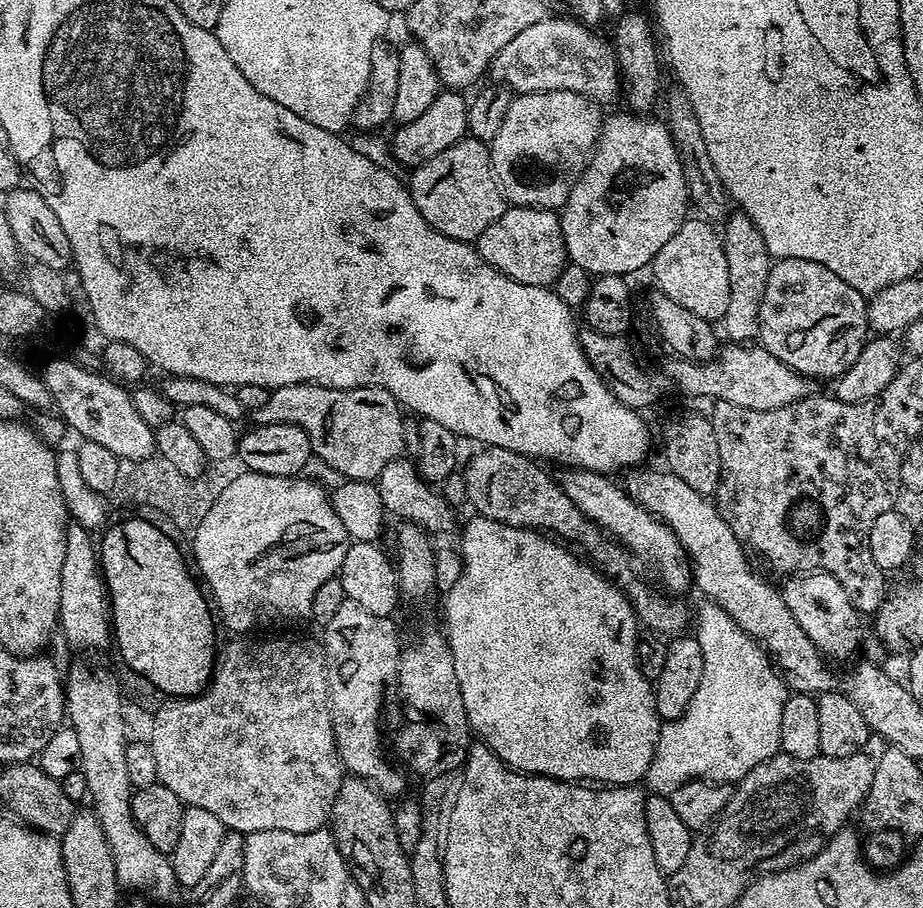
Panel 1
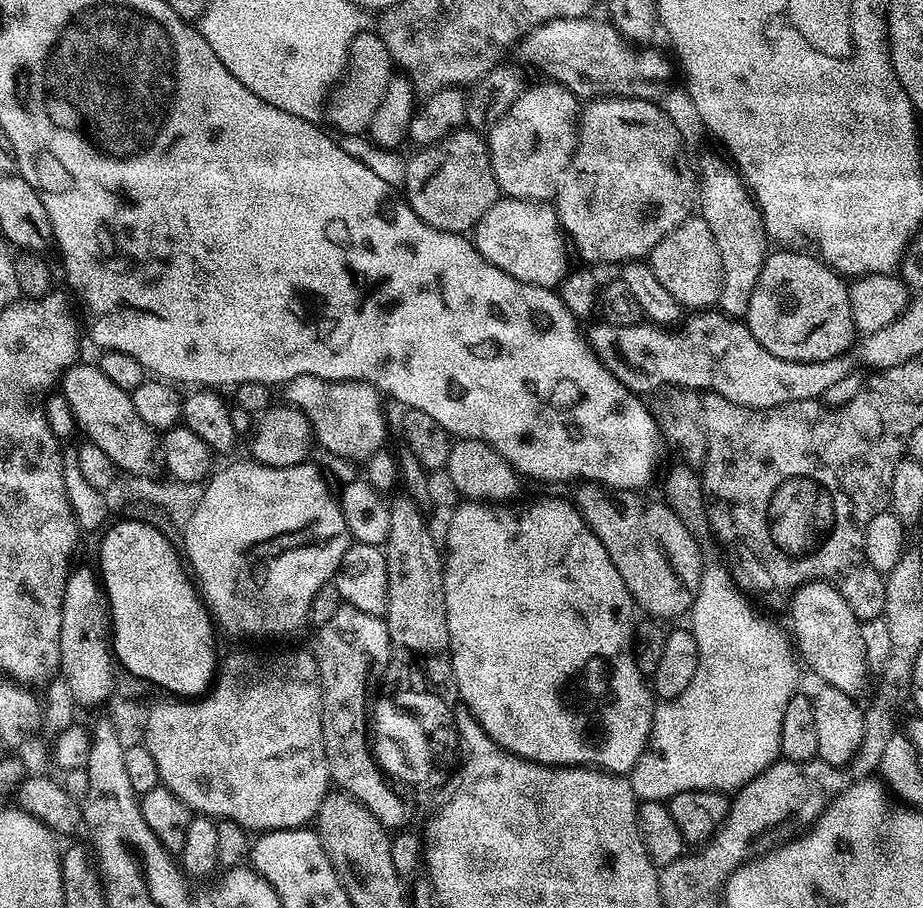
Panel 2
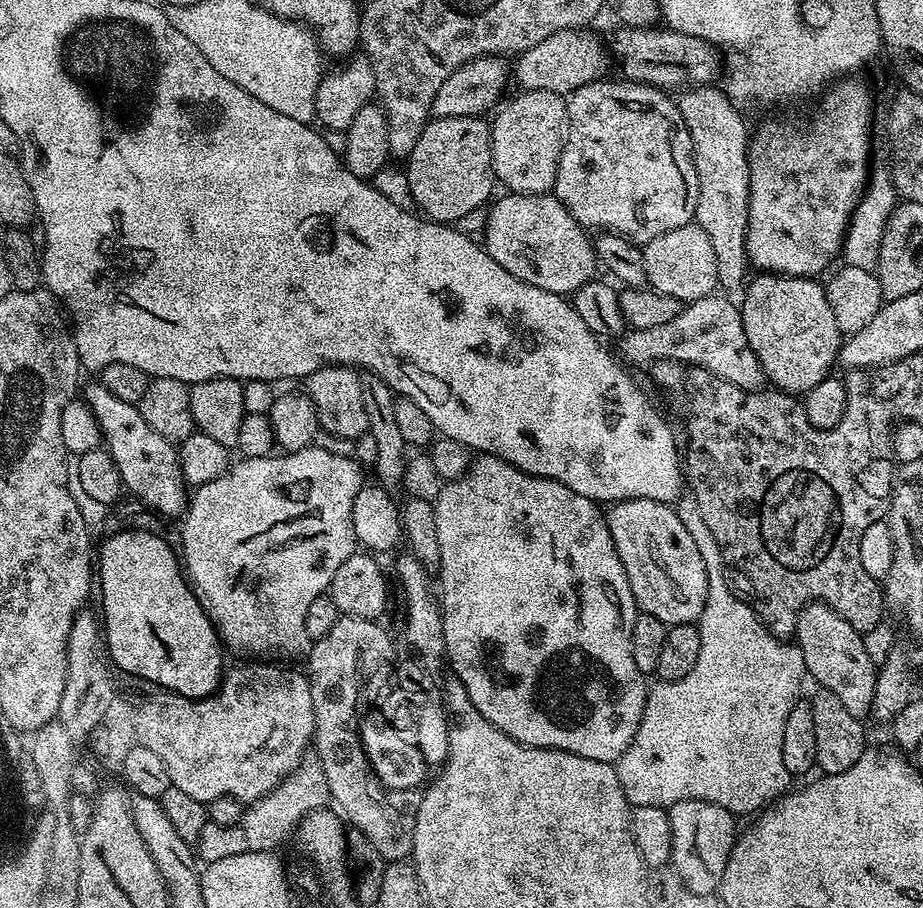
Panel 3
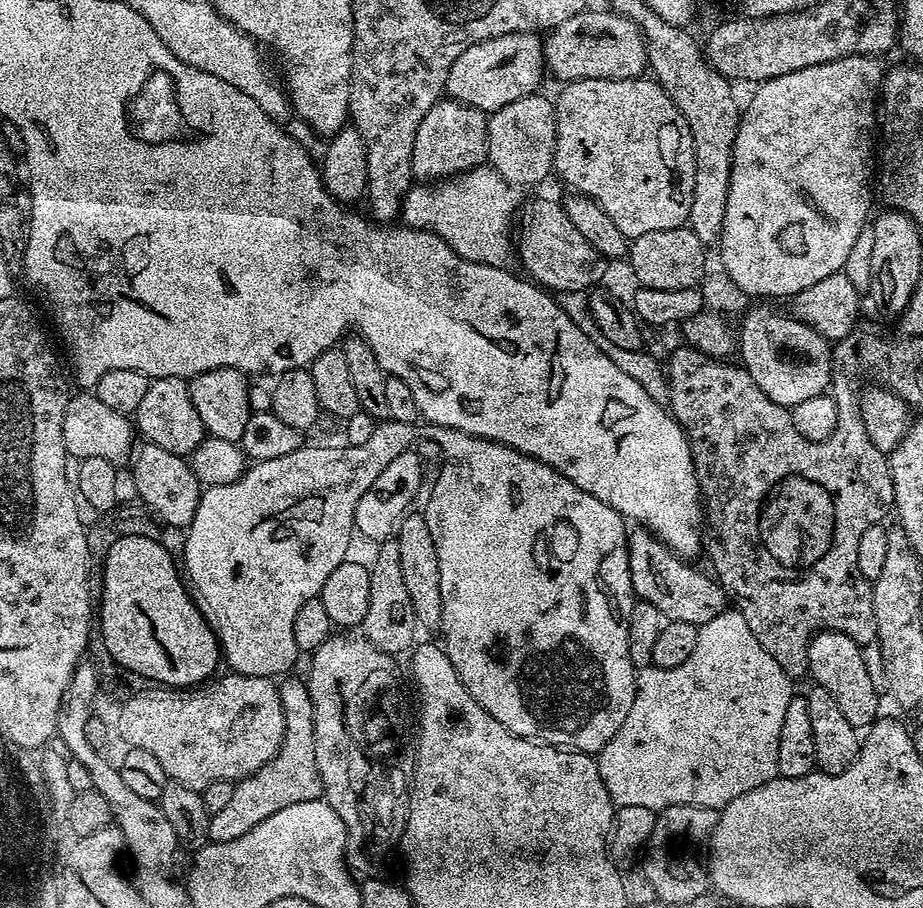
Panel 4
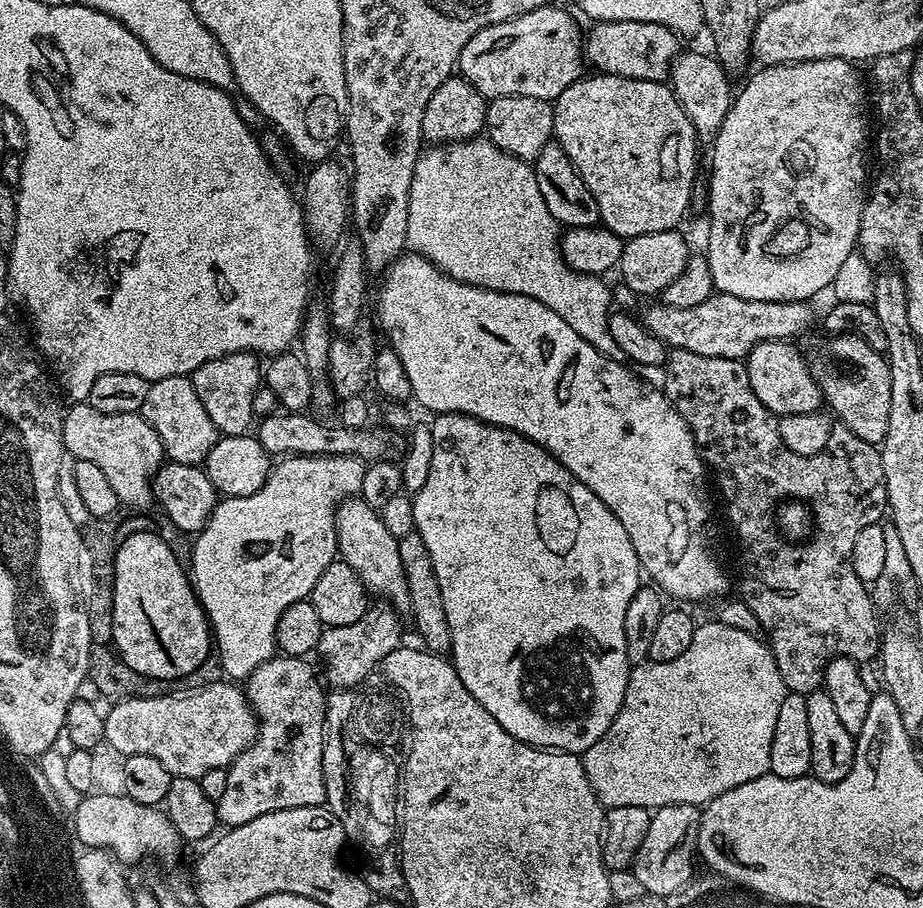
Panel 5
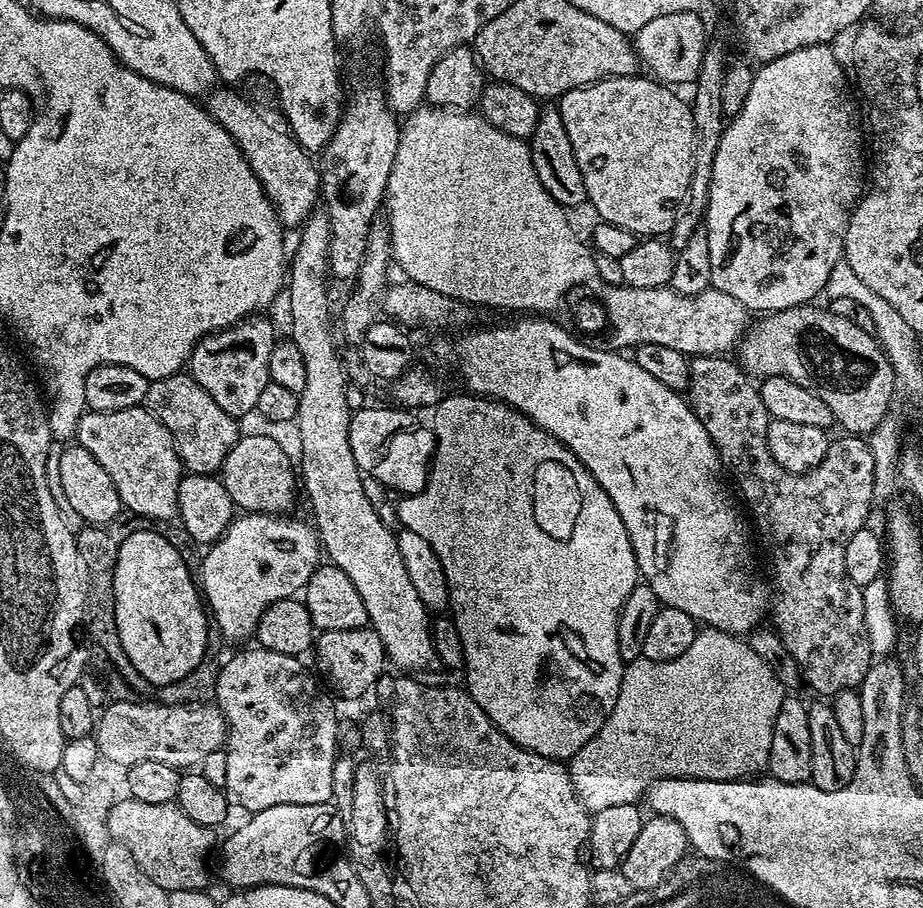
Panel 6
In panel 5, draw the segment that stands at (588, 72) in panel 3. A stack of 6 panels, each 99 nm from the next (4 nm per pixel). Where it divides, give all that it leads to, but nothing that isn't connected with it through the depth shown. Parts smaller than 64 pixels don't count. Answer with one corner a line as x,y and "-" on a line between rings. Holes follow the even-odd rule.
601,20
591,25
592,29
586,32
586,60
592,64
597,73
606,76
625,76
626,78
638,78
639,80
669,79
672,64
682,51
681,37
671,32
666,26
658,22
606,22

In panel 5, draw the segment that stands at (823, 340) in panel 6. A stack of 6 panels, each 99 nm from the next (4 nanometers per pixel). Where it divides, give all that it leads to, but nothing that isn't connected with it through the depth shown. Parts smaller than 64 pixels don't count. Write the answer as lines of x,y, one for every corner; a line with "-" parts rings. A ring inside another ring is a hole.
860,334
852,335
856,336
836,336
833,340
824,340
813,350
810,355
812,377
818,382
823,403
830,409
831,415
843,427
858,434
862,442
879,446
884,443
886,430
890,426
890,366
881,349
879,352
874,345
867,344

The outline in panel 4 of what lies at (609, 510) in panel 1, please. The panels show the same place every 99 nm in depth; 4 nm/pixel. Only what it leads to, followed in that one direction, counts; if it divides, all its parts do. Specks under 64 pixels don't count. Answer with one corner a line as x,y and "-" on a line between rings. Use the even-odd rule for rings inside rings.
640,526
635,531
628,538
628,557
632,591
639,599
650,602
650,606
658,606
665,621
690,622
697,626
725,611
726,593
707,571
691,568
685,557
676,555
647,528

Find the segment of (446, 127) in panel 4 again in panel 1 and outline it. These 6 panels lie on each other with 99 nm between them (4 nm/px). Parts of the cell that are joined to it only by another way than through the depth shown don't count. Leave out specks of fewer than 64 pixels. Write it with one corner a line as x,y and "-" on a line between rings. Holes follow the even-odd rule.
465,138
454,142
454,146
446,146
446,150
442,150
442,154
434,154
434,158
415,165
413,172
416,173
412,176
412,184
410,180
410,191
414,206
420,211
420,217
434,230
438,230
450,238
475,242
482,234
482,230
486,230
486,226
490,226
490,222
494,222
504,213
506,201
500,193
496,176
492,172
489,145
483,140

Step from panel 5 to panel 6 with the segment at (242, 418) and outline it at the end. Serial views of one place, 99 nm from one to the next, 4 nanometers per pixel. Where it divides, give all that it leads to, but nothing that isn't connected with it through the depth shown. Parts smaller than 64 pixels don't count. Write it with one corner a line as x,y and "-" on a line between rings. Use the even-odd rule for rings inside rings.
257,314
247,320
239,320
232,328
221,332
212,332
198,341
192,351
190,375
196,379
198,386
226,410
226,414
240,417
247,411
254,411
262,390
270,382
270,350
274,350
278,339
276,328
267,320
267,315

